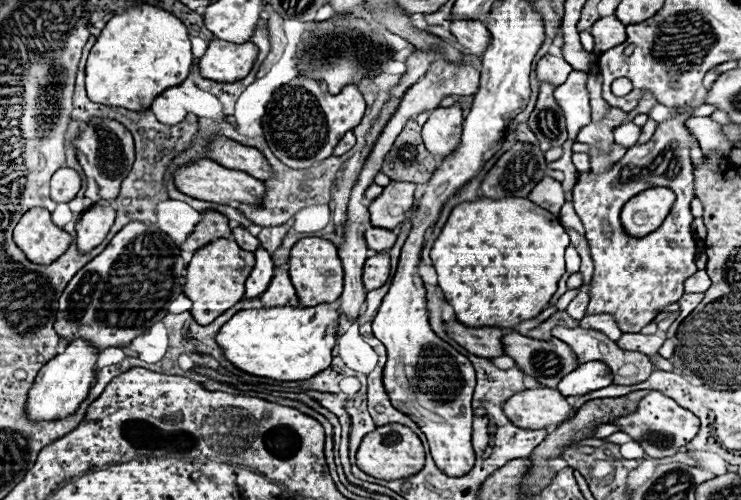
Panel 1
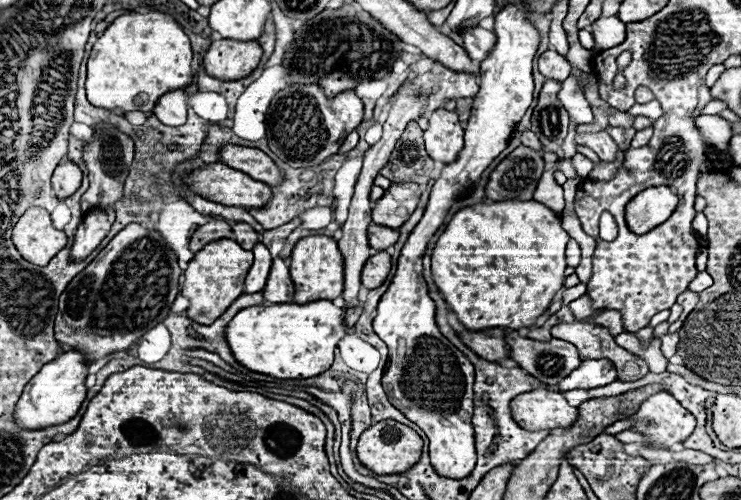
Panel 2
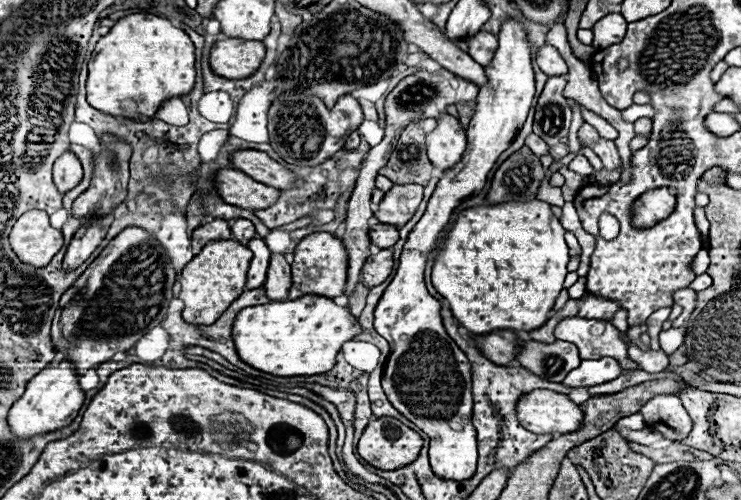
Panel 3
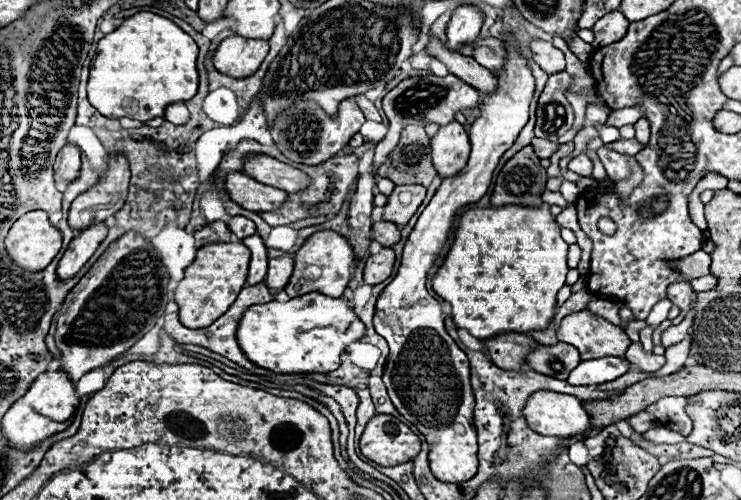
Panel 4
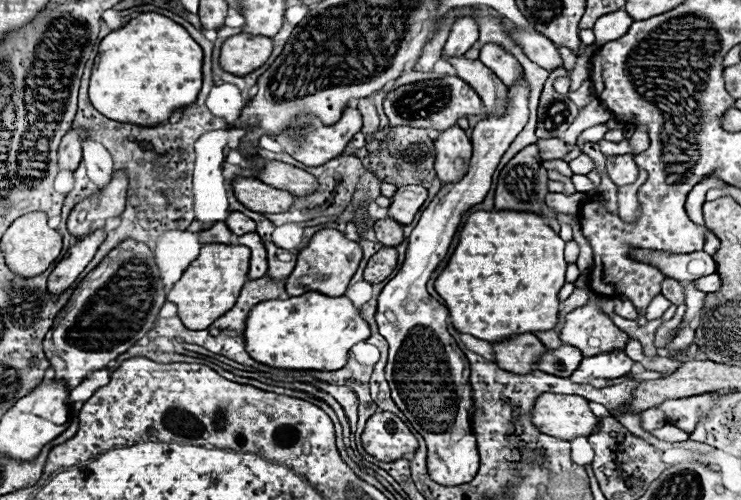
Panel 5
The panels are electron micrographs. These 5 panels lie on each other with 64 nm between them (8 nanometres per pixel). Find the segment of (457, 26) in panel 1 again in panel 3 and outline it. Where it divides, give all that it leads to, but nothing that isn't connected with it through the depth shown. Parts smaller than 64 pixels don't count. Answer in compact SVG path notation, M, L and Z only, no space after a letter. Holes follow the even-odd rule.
M480 30L478 34L466 38L468 44L468 54L478 62L478 64L488 64L498 48L498 38L490 32Z

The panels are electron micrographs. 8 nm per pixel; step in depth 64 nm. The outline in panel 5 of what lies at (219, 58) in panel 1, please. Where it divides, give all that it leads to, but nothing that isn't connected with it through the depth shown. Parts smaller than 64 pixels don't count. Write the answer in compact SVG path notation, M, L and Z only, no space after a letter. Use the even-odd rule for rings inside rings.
M236 34L224 40L220 48L220 66L230 74L246 76L260 68L272 52L272 38Z

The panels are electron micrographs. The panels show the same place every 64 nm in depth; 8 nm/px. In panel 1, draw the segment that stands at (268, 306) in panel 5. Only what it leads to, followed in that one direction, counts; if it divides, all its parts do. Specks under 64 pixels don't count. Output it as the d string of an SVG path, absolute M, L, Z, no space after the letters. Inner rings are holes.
M328 304L308 308L276 306L240 310L220 328L216 342L226 360L246 374L280 382L298 382L308 380L330 366L332 348L336 346L338 318L340 314L330 310Z

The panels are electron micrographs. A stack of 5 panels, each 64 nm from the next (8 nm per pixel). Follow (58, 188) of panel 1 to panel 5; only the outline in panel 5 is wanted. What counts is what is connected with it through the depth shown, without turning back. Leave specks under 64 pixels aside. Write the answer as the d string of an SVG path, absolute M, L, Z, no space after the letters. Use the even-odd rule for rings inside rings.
M78 128L76 132L70 130L62 142L60 142L60 150L58 150L58 168L60 170L70 170L74 172L82 160L82 132L84 128Z

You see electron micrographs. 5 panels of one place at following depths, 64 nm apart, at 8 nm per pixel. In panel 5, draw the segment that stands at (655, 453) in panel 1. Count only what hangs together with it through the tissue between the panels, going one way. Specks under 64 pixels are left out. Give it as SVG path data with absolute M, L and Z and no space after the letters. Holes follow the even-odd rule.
M698 394L690 398L668 398L662 404L658 404L658 408L666 416L666 422L688 434L694 430L698 418L702 418L702 414L710 410L710 406L712 406L710 394Z

